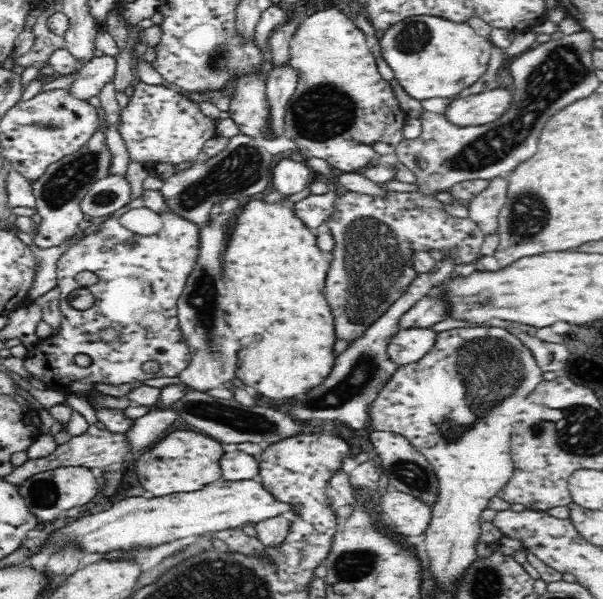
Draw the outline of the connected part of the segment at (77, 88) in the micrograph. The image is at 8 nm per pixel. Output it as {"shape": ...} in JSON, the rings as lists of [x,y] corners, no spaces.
{"shape":[[[114,56],[95,57],[83,64],[77,72],[68,93],[78,100],[96,97],[102,88],[113,80],[116,61]]]}

